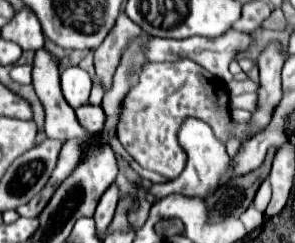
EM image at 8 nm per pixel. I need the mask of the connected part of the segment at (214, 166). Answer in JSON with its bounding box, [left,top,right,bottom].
[153,119,229,197]

